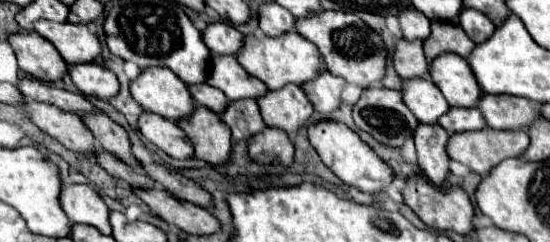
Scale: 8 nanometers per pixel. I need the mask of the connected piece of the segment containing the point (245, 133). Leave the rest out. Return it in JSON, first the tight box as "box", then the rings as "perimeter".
{"box":[220,100,266,142],"perimeter":[[[256,100],[230,102],[220,118],[230,126],[234,142],[250,140],[254,134],[260,134],[266,128]]]}

